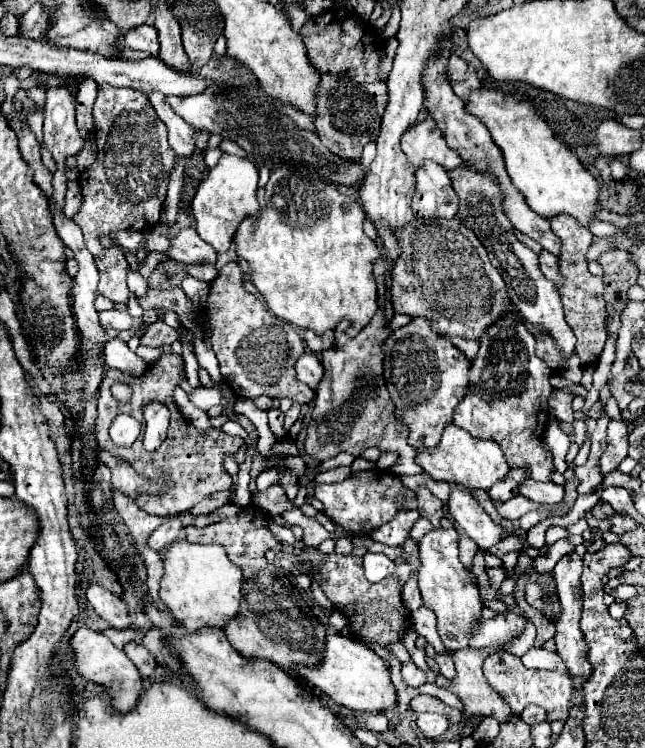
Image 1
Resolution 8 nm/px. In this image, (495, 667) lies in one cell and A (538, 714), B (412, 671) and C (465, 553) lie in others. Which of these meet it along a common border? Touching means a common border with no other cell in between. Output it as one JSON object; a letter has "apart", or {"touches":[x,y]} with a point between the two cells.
{"A":{"touches":[538,706]},"B":"apart","C":"apart"}

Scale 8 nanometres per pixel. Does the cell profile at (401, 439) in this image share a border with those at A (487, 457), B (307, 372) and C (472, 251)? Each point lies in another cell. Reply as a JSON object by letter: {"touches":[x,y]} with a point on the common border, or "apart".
{"A":{"touches":[417,463]},"B":{"touches":[323,370]},"C":{"touches":[399,252]}}

